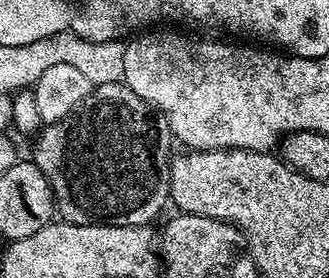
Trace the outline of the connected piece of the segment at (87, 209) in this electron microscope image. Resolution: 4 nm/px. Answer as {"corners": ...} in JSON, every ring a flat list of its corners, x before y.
{"corners":[[124,81,94,86,91,93,86,96,85,103,82,106,78,106,69,117,58,122,48,123,36,135,35,141,37,143,33,146,31,160,43,172,43,176,47,176,47,180,51,184,53,199,57,202,57,214,64,221,74,222,80,226,149,226,152,223,152,218,164,208,165,202,167,206,167,203,170,201,169,163,171,161,171,155,174,153,174,136,169,131,167,120,158,116,153,107,147,105,142,98,135,96,135,92,131,92,131,88,126,86]]}

